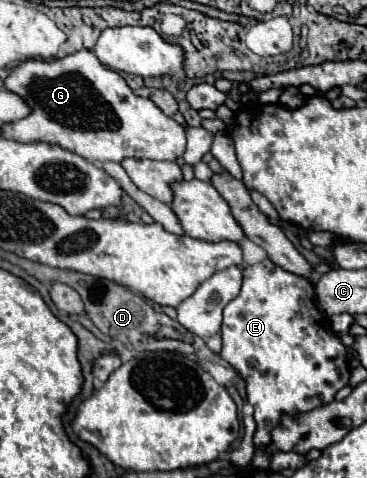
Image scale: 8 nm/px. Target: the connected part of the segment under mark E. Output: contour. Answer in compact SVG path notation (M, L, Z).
M263 260L243 270L243 288L239 296L231 300L223 310L221 336L221 358L227 360L245 380L249 404L253 404L255 408L257 430L253 442L257 448L265 446L271 440L269 430L279 424L281 412L295 416L299 412L307 412L321 404L327 404L335 398L337 390L341 390L351 378L351 368L347 364L343 344L329 330L325 316L315 308L313 284L307 278L285 272L269 260Z

